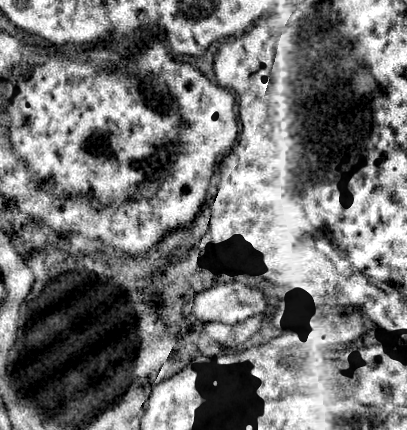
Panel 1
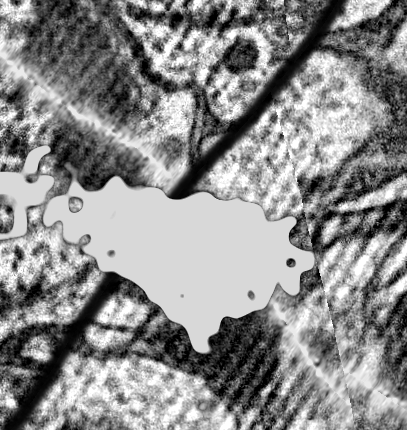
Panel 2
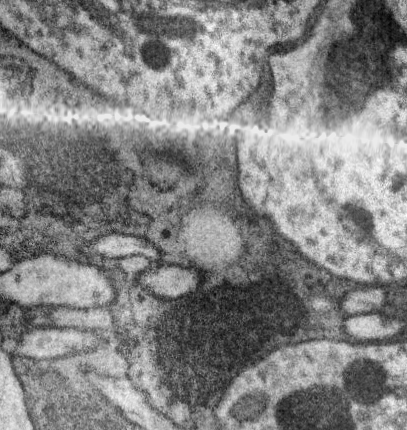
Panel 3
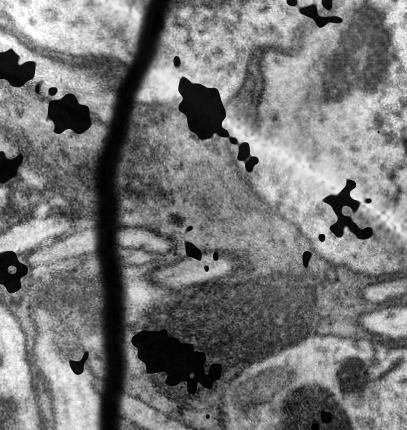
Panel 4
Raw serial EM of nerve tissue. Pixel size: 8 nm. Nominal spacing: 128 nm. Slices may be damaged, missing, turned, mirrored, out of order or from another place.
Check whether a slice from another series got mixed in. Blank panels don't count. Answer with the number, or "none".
none

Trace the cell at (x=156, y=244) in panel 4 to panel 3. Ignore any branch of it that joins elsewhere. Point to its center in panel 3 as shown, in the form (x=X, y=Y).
(x=116, y=246)

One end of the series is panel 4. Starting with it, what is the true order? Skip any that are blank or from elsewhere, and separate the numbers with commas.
4, 3, 2, 1

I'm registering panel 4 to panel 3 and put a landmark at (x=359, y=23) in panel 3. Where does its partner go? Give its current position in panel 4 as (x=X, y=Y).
(x=349, y=26)

